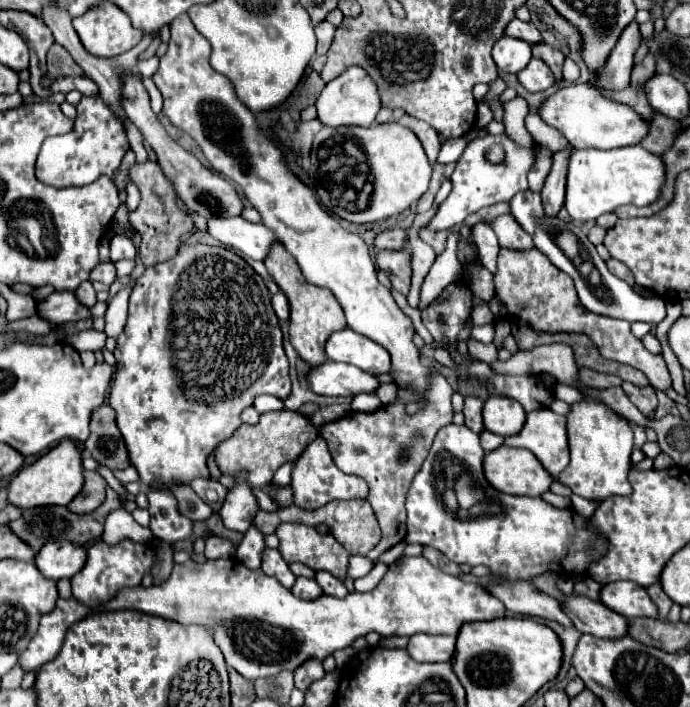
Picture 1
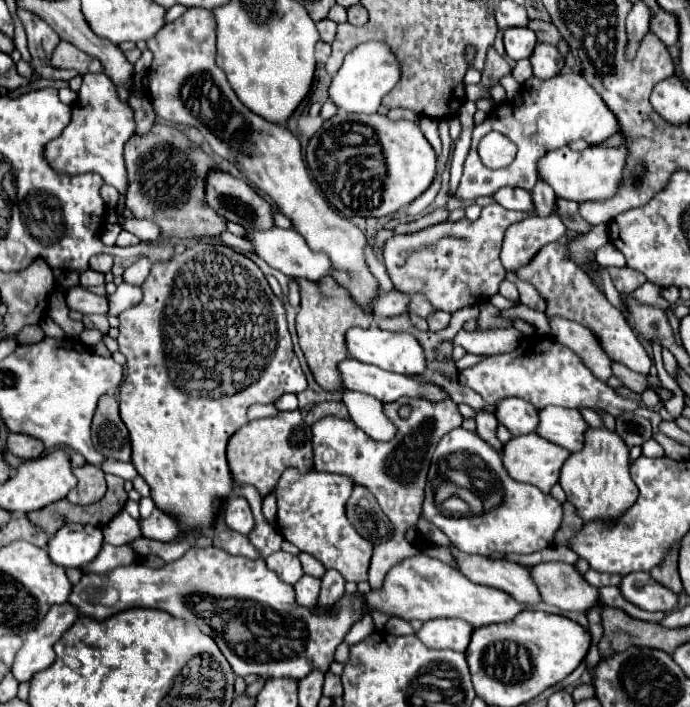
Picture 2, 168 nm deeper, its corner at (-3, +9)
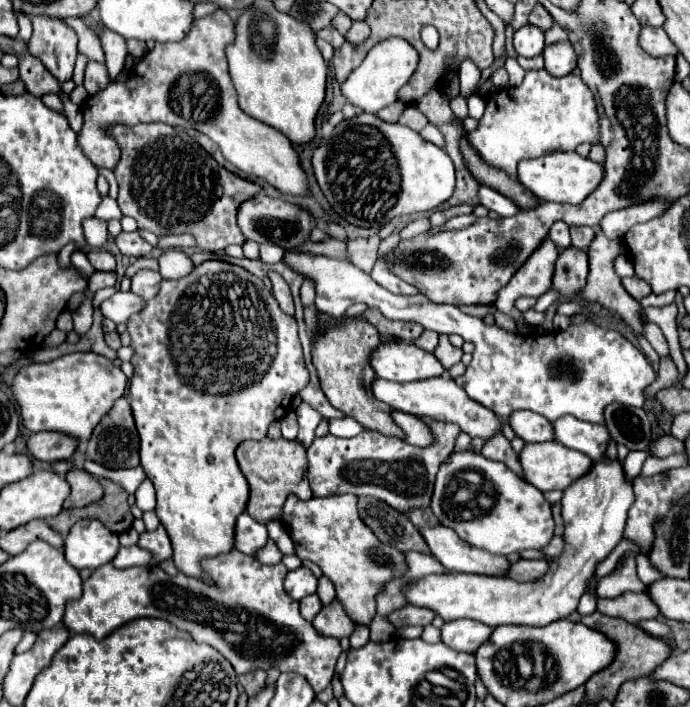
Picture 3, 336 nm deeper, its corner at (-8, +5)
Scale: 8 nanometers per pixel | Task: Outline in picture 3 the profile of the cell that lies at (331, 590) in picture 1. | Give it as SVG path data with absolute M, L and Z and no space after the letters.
M336 598L332 604L324 606L318 616L312 620L314 628L324 634L324 636L334 636L334 638L344 638L350 636L354 630L354 622L352 618L348 618L348 614L344 612L340 600Z

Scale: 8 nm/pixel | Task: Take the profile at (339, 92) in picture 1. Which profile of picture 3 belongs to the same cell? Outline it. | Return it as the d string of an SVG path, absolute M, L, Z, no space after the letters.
M386 38L366 54L366 58L356 70L352 70L352 74L342 84L342 94L352 106L376 114L384 106L396 102L398 90L410 80L410 76L416 70L416 64L418 64L418 52L414 50L414 46L410 46L404 38Z

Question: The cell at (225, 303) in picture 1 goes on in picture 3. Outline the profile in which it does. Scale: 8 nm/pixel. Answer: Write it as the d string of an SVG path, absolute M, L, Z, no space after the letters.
M206 260L198 266L194 266L194 270L180 280L162 280L160 292L152 300L148 300L146 306L136 316L132 316L126 324L128 324L128 334L132 338L130 348L134 350L134 356L130 360L134 366L134 376L130 378L130 406L132 406L134 422L136 422L138 436L140 436L140 464L142 464L146 476L154 482L156 516L168 530L168 536L170 536L170 542L174 548L172 560L174 560L176 568L188 576L202 578L204 572L200 570L200 560L204 556L218 556L218 554L230 552L234 548L234 522L236 522L236 516L246 510L248 482L238 468L234 450L244 440L250 440L250 438L262 440L266 436L270 422L280 420L290 410L294 396L308 384L308 370L306 370L304 358L302 358L302 346L298 340L296 318L282 312L276 298L264 286L262 278L254 276L252 272L248 272L242 266L228 264L224 260Z

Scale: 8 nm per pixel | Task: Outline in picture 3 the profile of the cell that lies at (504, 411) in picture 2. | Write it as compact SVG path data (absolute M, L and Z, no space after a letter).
M516 410L508 418L508 424L516 432L516 436L520 436L524 442L538 442L534 438L544 438L544 440L552 440L554 438L552 422L546 420L544 416L528 412L528 410Z

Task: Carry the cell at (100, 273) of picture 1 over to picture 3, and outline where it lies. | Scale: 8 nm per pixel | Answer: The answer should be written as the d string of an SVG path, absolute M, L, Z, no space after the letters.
M88 248L88 250L86 250L86 256L88 256L90 264L94 266L94 270L112 272L112 270L116 268L116 260L114 260L114 256L112 256L108 250L104 250L104 248L100 248L100 250L96 250L96 248Z

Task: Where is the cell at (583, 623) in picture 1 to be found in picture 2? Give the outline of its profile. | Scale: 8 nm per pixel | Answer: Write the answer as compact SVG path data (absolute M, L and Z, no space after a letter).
M541 562L531 566L529 572L543 602L575 612L585 612L597 606L597 588L591 588L571 564Z

